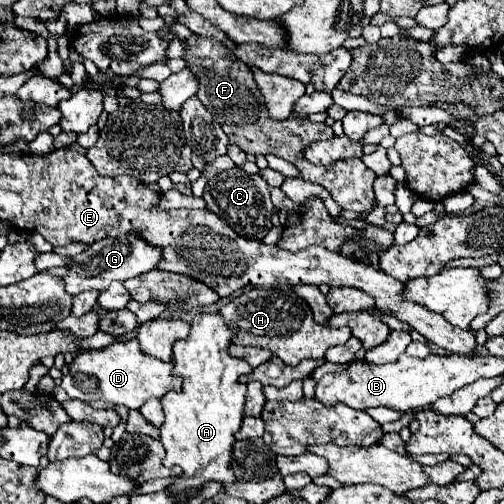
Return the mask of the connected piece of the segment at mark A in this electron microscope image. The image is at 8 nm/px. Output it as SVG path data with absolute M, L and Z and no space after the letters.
M197 313L191 331L185 339L177 339L173 345L175 375L183 379L181 391L169 391L161 403L165 411L165 423L161 425L161 443L167 451L165 467L181 465L183 475L167 487L169 493L181 493L189 489L201 489L205 481L231 483L235 475L229 471L233 433L239 431L245 409L245 383L239 379L253 371L241 359L229 355L235 333L219 313Z

